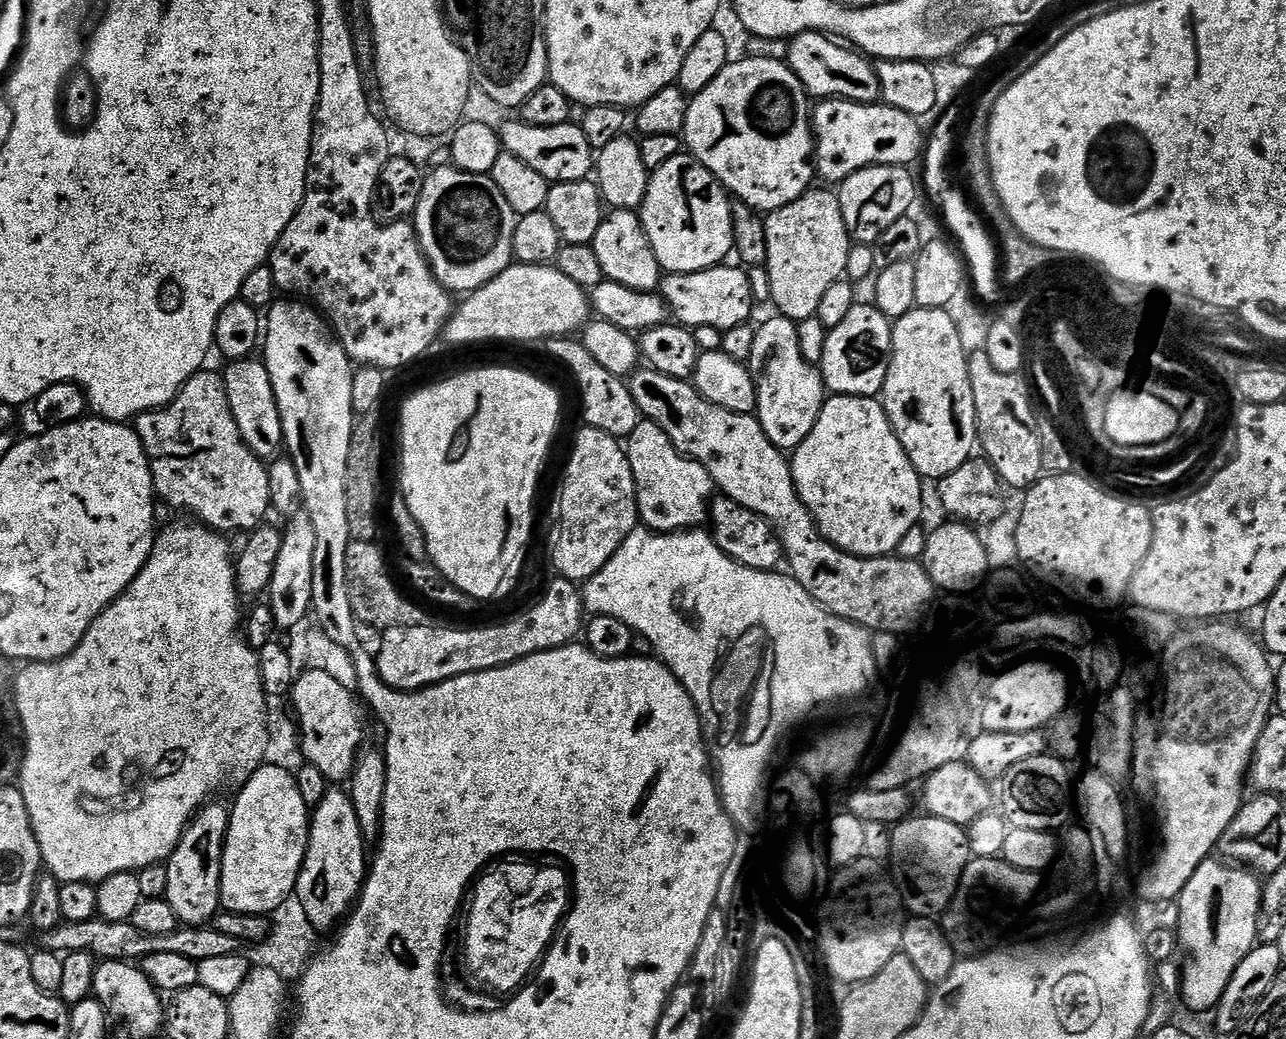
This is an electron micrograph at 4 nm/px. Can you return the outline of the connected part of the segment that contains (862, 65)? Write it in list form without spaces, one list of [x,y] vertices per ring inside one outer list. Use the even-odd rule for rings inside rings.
[[[803,32],[801,36],[792,37],[786,63],[800,79],[809,97],[839,98],[859,104],[871,104],[881,99],[875,67],[859,51],[825,36],[822,32]]]

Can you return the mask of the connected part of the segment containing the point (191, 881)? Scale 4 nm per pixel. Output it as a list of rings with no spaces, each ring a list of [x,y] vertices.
[[[209,802],[192,818],[178,846],[166,861],[168,877],[164,896],[170,902],[177,921],[184,926],[208,926],[221,911],[220,879],[224,839],[228,833],[229,809]]]

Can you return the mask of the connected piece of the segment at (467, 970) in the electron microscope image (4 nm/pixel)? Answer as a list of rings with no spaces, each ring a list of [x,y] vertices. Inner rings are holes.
[[[504,848],[504,852],[496,852],[496,856],[488,856],[484,864],[476,864],[476,872],[464,880],[460,900],[456,900],[456,908],[452,908],[448,924],[444,924],[444,940],[440,940],[440,956],[436,956],[436,992],[440,992],[440,1004],[444,1004],[448,1012],[456,1012],[456,1016],[496,1016],[496,1012],[508,1012],[508,1008],[512,1008],[512,1004],[516,1004],[516,1000],[520,1000],[528,988],[536,988],[536,984],[540,984],[544,964],[548,964],[548,956],[556,952],[556,944],[560,944],[560,936],[564,936],[564,928],[568,928],[568,920],[572,920],[576,904],[580,904],[576,864],[572,864],[564,852],[552,852],[552,848]]]

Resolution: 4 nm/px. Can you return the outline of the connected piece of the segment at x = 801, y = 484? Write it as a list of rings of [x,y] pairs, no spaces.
[[[829,395],[825,399],[822,410],[814,422],[814,430],[806,434],[803,442],[791,453],[790,463],[792,465],[792,477],[796,483],[796,493],[800,495],[800,500],[808,508],[808,513],[814,518],[817,528],[820,529],[821,536],[829,540],[835,548],[840,548],[843,552],[849,552],[851,556],[887,556],[895,553],[900,547],[902,538],[911,528],[917,527],[920,516],[920,507],[924,504],[924,492],[920,489],[922,477],[914,470],[906,450],[902,450],[902,442],[894,434],[894,430],[888,421],[888,415],[884,412],[884,405],[879,399],[871,396],[838,396]]]

